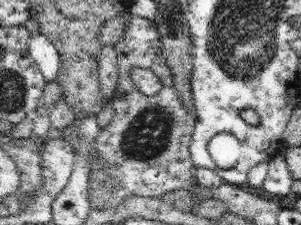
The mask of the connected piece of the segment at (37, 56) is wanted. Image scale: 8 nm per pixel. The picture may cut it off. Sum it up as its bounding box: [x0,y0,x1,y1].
[28,33,61,82]

